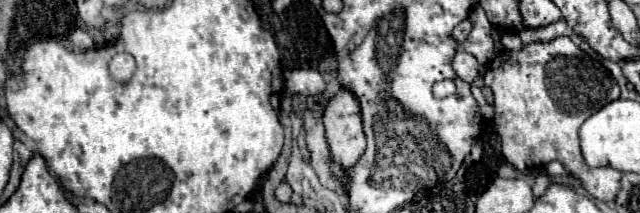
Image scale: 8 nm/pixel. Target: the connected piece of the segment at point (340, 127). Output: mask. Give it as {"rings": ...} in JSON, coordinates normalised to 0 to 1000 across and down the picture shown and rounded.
{"rings":[[[531,418],[506,502],[506,596],[519,756],[531,784],[550,784],[572,700],[566,615],[563,484],[544,418]]]}

